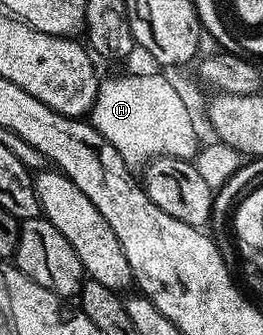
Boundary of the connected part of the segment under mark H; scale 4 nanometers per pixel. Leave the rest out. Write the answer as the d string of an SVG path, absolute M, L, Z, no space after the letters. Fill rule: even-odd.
M128 73L103 80L89 111L90 124L110 143L129 169L151 160L192 160L199 150L193 117L176 87L164 74L141 77Z

